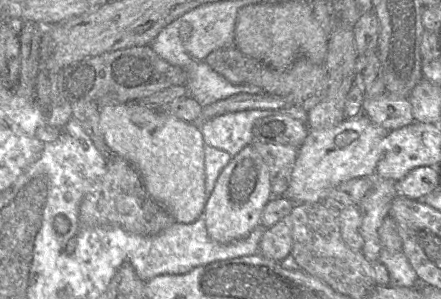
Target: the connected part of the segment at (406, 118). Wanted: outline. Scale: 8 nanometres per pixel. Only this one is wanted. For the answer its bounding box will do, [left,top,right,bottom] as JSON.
[362,92,414,132]

